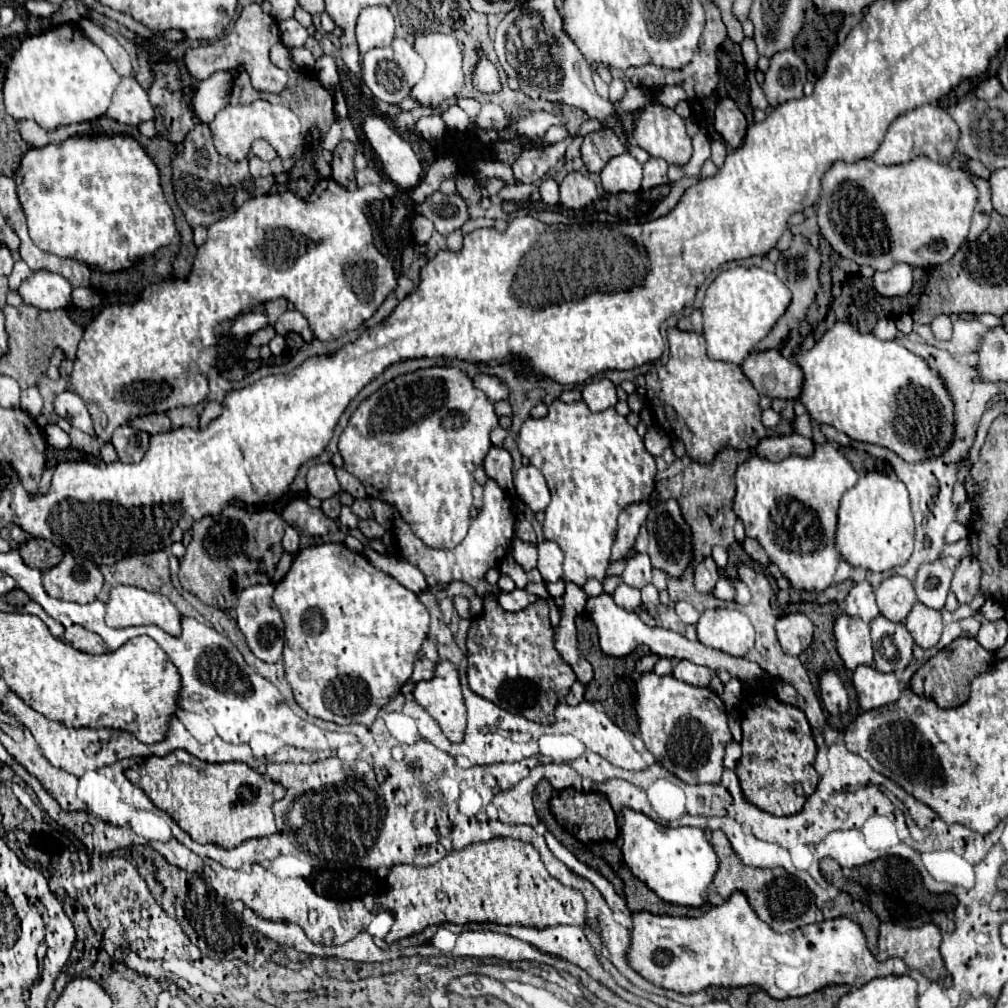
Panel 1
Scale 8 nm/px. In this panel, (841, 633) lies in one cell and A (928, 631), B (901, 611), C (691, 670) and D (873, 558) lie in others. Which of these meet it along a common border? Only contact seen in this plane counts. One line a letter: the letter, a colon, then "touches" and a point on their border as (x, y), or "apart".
A: apart
B: apart
C: apart
D: apart

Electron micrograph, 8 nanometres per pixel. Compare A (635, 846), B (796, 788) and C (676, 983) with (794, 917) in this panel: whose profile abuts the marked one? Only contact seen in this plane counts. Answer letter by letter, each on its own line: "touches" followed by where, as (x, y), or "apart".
A: touches (716, 855)
B: apart
C: touches (761, 918)

